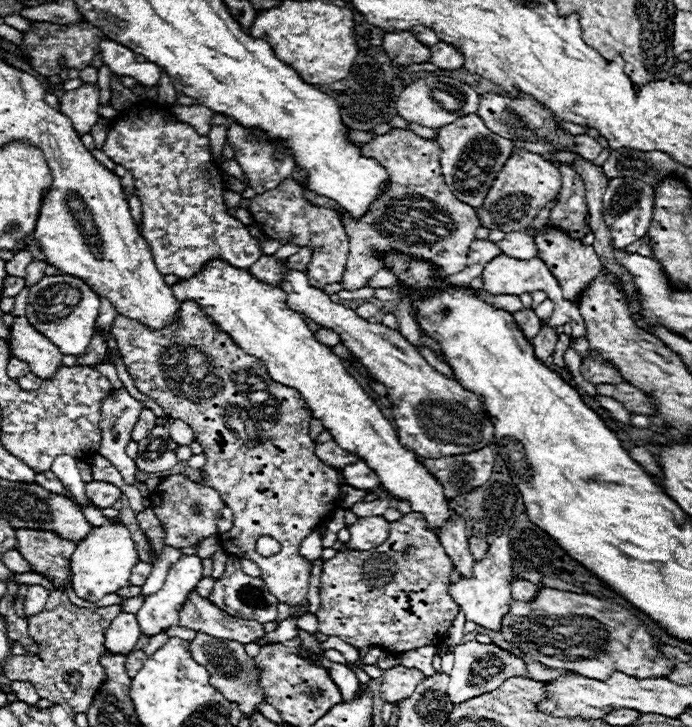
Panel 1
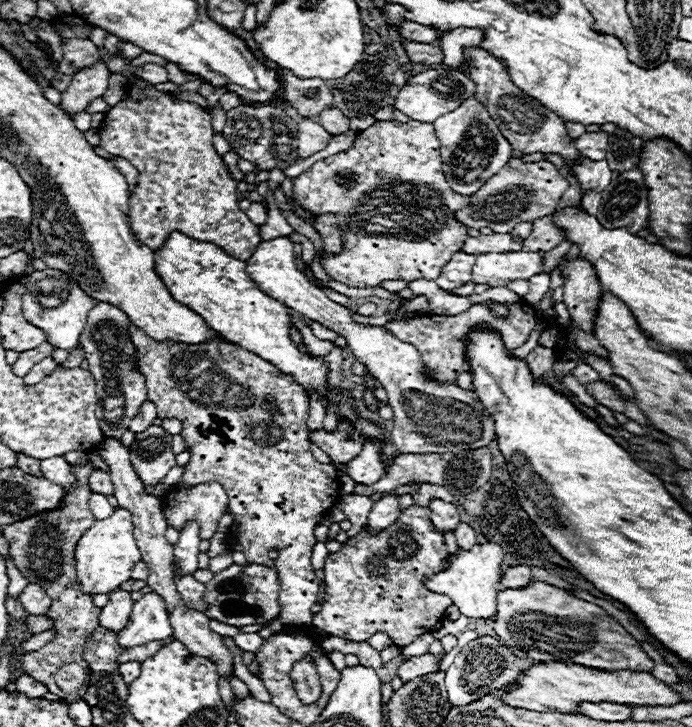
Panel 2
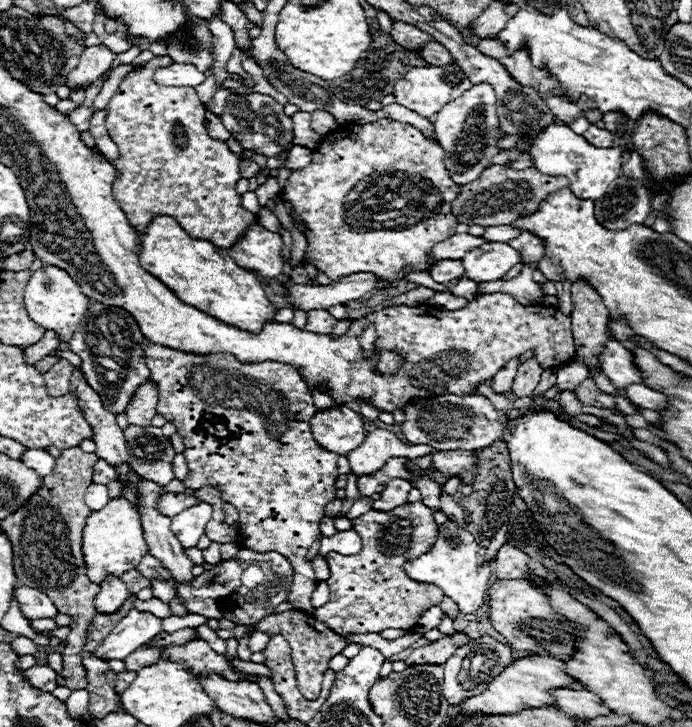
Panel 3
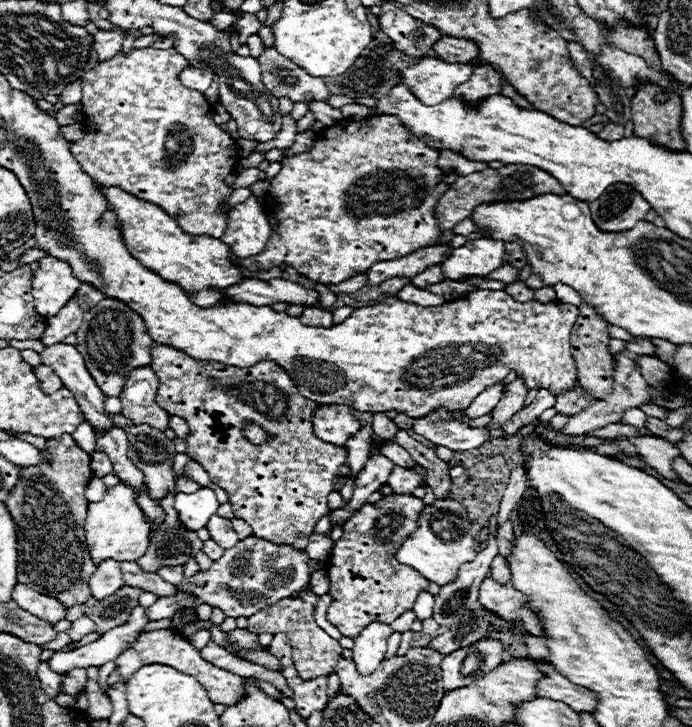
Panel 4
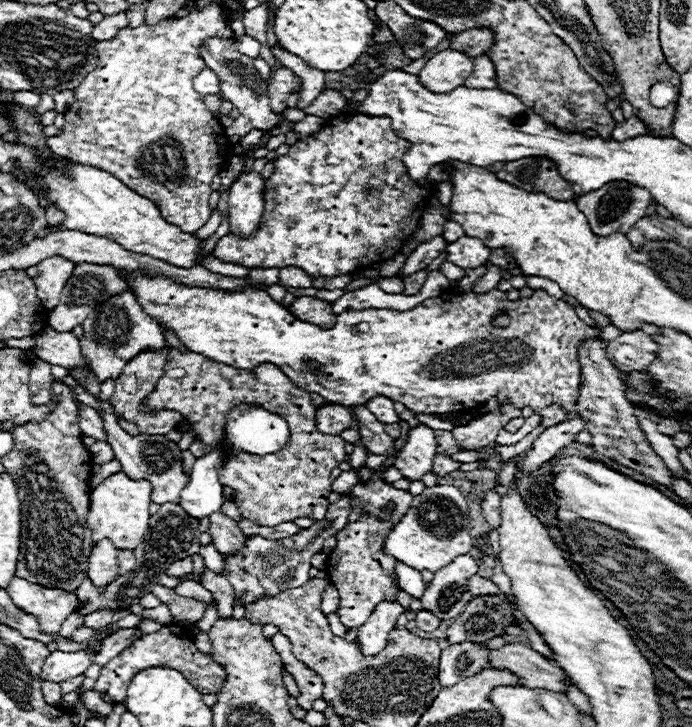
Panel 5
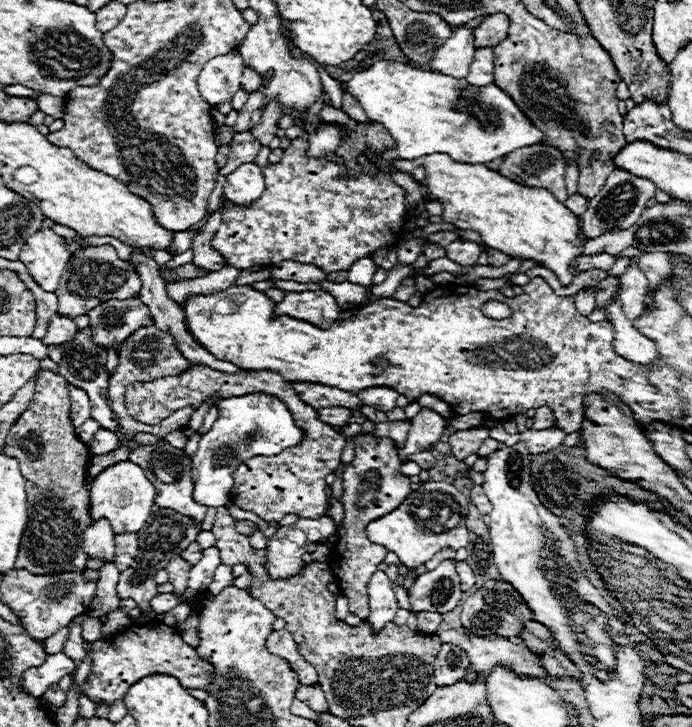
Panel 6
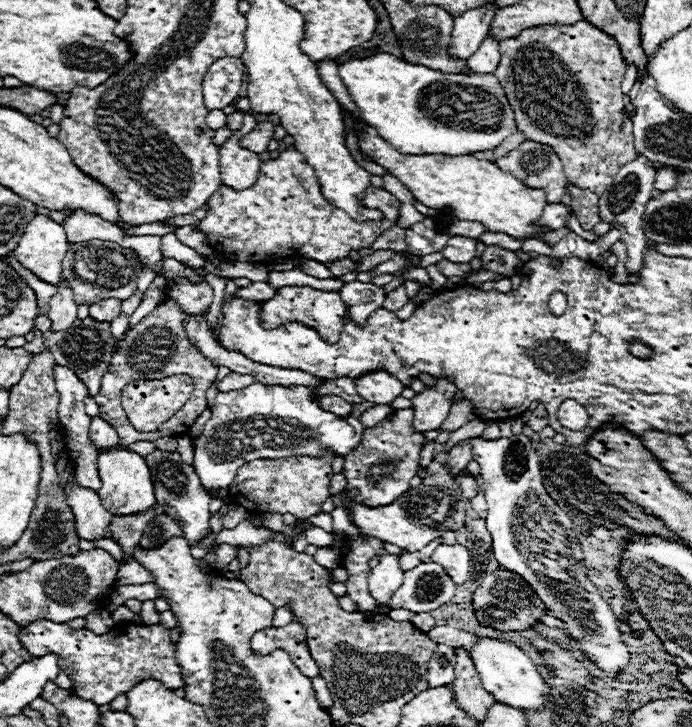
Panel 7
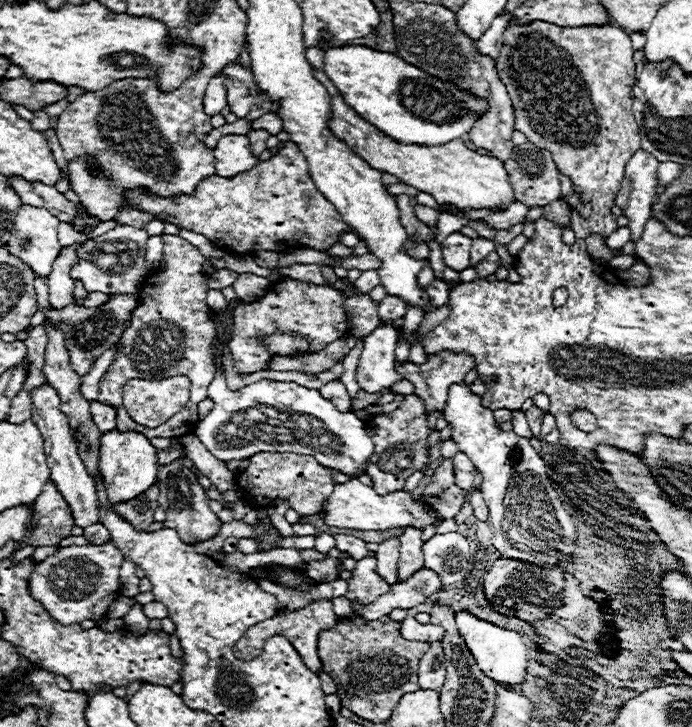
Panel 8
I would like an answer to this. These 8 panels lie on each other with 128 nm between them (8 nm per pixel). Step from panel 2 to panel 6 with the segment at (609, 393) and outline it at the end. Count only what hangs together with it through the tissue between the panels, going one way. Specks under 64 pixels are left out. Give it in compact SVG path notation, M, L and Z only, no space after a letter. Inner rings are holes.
M548 406L536 408L536 414L534 414L532 420L534 420L532 422L534 430L544 430L548 426L554 426L554 414L552 414L552 410L548 410Z

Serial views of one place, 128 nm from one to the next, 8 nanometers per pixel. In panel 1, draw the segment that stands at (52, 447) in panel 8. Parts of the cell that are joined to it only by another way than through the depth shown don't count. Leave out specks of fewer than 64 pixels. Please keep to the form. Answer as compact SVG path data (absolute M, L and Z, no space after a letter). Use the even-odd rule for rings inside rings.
M124 608L118 612L118 616L112 620L112 626L106 628L106 648L112 654L124 652L130 654L140 638L140 626L134 614L128 614Z

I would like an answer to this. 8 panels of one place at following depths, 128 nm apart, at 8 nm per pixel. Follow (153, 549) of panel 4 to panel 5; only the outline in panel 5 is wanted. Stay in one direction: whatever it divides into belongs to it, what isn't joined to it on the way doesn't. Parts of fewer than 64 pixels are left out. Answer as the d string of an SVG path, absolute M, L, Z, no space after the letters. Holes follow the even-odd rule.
M162 504L160 510L156 514L150 516L150 526L146 530L146 536L144 540L136 546L134 550L134 556L136 556L136 566L134 566L134 572L128 572L120 578L116 578L108 590L104 594L98 594L96 586L92 584L92 580L86 576L84 582L78 586L76 594L80 598L80 606L78 606L78 614L86 616L98 608L130 608L134 604L140 604L140 598L148 592L152 592L154 584L158 584L158 578L160 574L164 574L168 570L168 566L176 560L182 560L186 556L192 556L192 554L198 554L200 552L200 530L198 530L198 520L192 518L190 514L186 514L182 510L182 506L178 504Z

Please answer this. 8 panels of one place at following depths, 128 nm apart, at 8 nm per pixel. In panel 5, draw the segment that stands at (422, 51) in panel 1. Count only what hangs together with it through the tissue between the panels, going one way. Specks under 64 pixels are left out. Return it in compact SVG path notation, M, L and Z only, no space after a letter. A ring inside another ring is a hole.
M470 28L464 30L460 34L452 36L452 48L454 50L464 50L466 54L472 54L472 58L476 58L476 54L486 54L486 50L494 44L494 32L488 28Z

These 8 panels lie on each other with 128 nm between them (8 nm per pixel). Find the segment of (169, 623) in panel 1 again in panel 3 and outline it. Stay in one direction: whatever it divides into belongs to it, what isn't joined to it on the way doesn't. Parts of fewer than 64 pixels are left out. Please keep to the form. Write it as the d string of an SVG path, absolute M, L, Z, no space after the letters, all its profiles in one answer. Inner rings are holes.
M196 502L194 506L182 510L172 518L172 532L184 548L198 544L198 538L204 534L204 526L212 518L212 506L208 502ZM132 608L112 630L108 638L94 650L96 658L102 660L122 660L126 654L152 640L162 632L162 620L150 612L140 612Z

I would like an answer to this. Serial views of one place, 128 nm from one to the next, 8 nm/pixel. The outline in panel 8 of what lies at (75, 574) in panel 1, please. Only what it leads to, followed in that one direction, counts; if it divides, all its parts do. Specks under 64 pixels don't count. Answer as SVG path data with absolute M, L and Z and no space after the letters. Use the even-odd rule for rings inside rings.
M134 430L104 432L100 436L100 472L104 474L108 500L112 504L126 502L128 498L136 498L136 494L142 494L148 486L156 482L158 450L140 432L134 432Z

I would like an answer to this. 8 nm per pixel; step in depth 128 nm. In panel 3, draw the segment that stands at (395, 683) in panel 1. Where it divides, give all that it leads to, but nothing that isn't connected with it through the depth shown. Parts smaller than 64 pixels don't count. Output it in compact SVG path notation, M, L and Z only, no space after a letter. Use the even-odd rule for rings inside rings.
M454 632L452 636L444 636L428 646L416 648L408 658L406 664L444 664L456 648L468 644L470 638L466 636L466 632Z

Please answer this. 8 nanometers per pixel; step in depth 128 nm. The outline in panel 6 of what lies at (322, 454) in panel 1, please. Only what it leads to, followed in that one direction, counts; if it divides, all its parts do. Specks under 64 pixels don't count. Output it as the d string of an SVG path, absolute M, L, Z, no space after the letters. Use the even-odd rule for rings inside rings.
M330 406L330 408L318 410L320 420L322 420L324 424L330 424L330 426L344 426L344 424L348 424L350 414L352 414L352 410L342 408L342 406Z

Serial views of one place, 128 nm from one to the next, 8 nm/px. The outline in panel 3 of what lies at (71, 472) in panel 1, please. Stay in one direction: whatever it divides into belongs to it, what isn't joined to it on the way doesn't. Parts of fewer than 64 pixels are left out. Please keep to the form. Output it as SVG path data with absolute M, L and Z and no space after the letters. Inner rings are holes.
M26 448L24 456L22 456L22 464L28 466L30 470L34 470L36 474L44 476L52 472L54 466L54 458L46 452L46 450L36 450L36 448ZM92 483L85 494L85 502L90 510L100 510L108 504L108 490L102 484Z

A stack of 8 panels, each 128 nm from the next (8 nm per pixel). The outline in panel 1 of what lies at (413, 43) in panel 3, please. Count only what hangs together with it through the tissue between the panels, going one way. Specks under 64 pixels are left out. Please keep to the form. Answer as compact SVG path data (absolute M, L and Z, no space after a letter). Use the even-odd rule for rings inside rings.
M416 26L416 28L412 28L410 32L412 32L420 42L424 42L424 46L434 46L436 42L440 42L440 40L436 38L436 34L434 34L432 30L424 28L424 26Z

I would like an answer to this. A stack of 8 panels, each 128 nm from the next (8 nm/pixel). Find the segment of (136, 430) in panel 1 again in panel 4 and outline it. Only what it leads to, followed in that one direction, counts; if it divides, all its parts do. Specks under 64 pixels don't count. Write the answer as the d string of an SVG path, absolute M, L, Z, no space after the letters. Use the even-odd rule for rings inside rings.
M140 366L128 374L120 400L122 414L136 426L148 424L160 432L168 428L168 412L156 404L158 376L152 366Z

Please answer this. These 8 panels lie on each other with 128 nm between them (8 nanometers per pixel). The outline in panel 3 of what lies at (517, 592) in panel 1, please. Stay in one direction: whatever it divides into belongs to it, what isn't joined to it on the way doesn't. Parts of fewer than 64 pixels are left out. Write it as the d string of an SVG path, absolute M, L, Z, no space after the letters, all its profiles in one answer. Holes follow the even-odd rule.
M504 544L494 560L494 570L500 580L520 580L526 572L530 556L512 544Z

